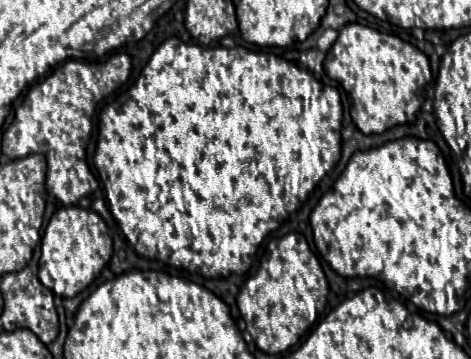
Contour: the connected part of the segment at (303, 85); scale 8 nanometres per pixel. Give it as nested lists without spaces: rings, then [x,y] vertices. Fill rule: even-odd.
[[[176,36],[166,38],[148,64],[144,66],[138,80],[122,94],[118,94],[112,102],[108,102],[98,116],[98,140],[94,152],[94,166],[104,184],[104,192],[108,192],[108,206],[114,218],[118,220],[126,240],[136,248],[138,254],[160,260],[164,264],[184,268],[188,272],[198,272],[204,278],[218,278],[230,274],[244,274],[254,262],[254,254],[260,242],[276,230],[288,214],[292,214],[316,188],[316,184],[334,168],[340,158],[340,128],[342,128],[342,106],[336,88],[320,84],[308,70],[278,58],[270,52],[252,52],[242,46],[225,48],[221,45],[202,48],[196,44],[184,44]]]

